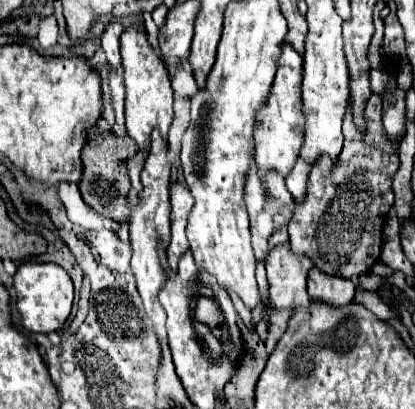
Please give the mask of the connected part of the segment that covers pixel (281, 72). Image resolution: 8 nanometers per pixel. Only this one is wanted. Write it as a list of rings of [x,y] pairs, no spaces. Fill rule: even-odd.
[[[282,46],[280,66],[272,84],[272,98],[268,100],[268,106],[264,108],[264,114],[260,114],[260,146],[256,150],[256,166],[260,180],[266,182],[268,172],[278,172],[280,176],[288,176],[296,164],[296,158],[300,154],[300,148],[304,144],[304,100],[302,100],[302,56],[290,46]]]

